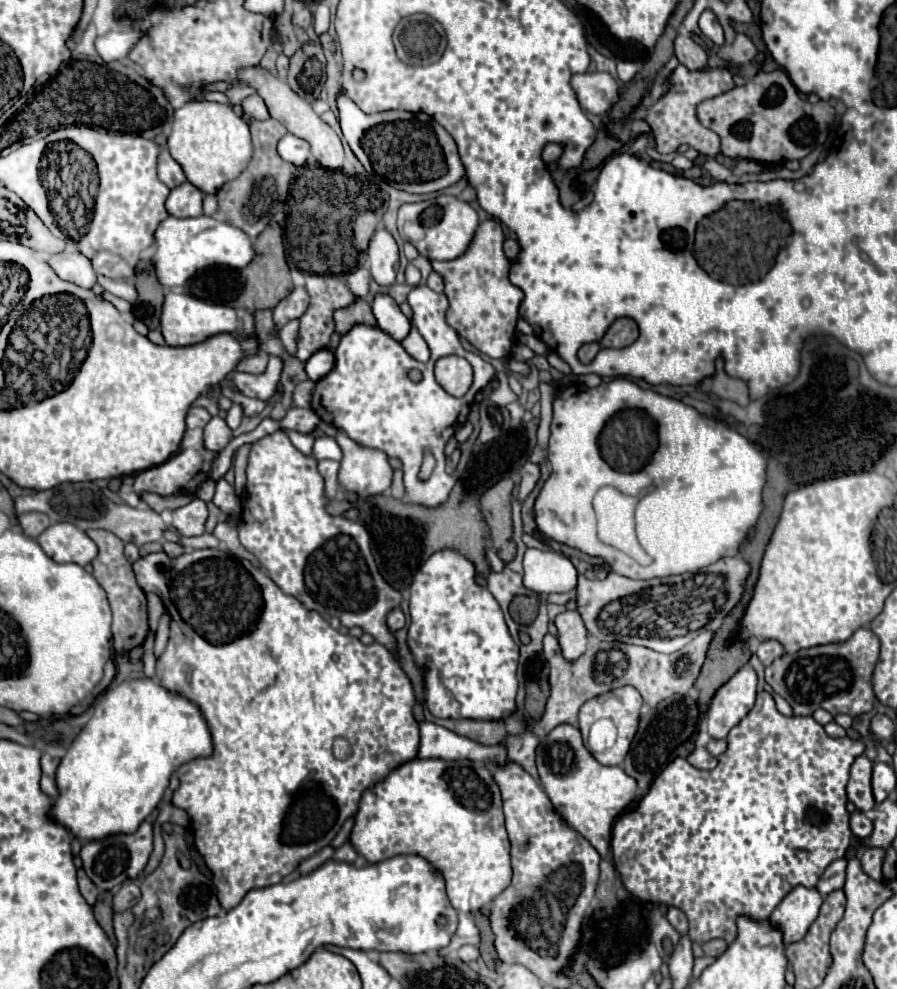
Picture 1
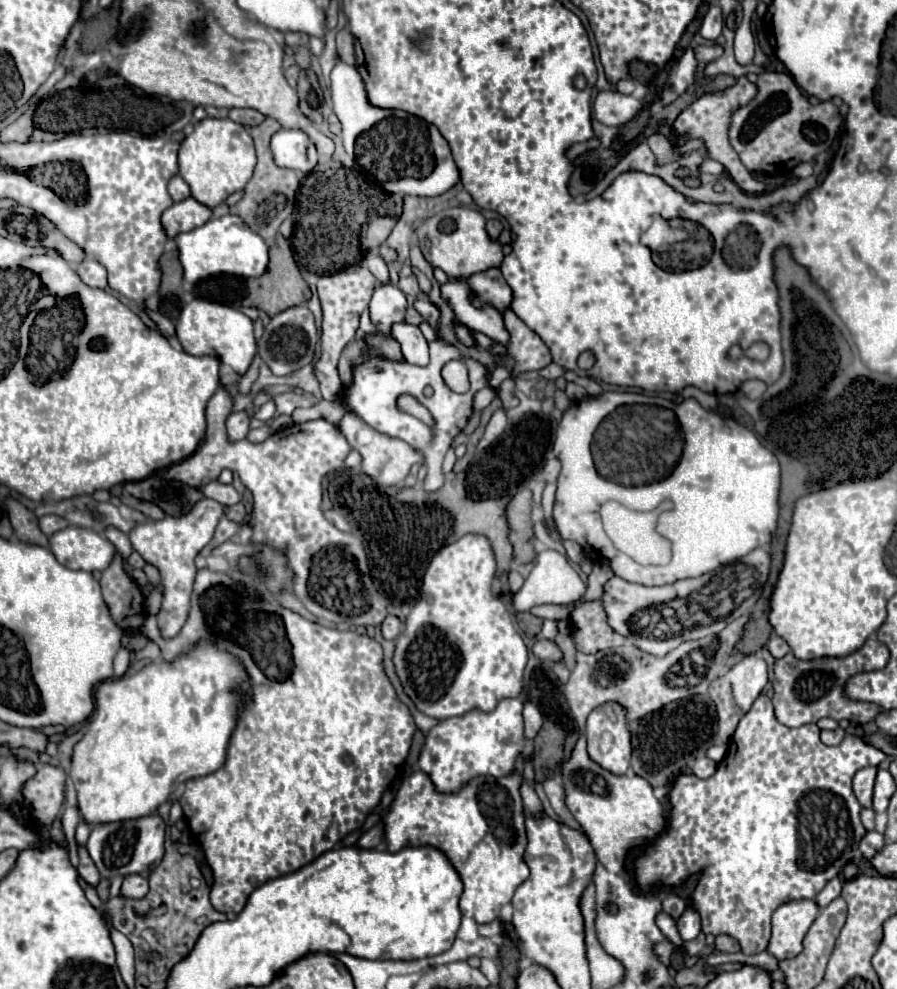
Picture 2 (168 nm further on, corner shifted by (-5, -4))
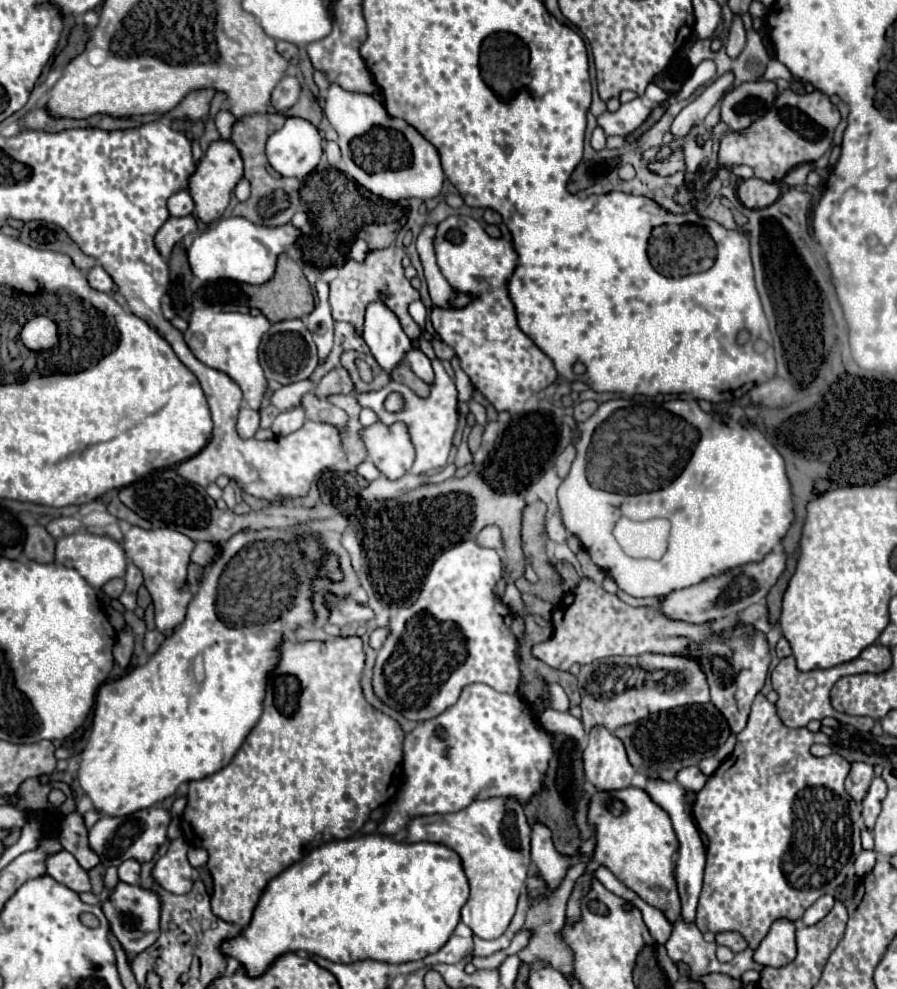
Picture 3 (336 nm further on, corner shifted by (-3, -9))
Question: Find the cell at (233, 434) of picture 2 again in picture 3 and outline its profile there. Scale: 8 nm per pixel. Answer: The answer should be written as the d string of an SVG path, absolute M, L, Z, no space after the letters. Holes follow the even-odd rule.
M243 407L239 411L239 419L237 419L237 433L239 433L239 437L243 437L243 439L253 437L255 431L259 429L259 421L261 421L259 411Z

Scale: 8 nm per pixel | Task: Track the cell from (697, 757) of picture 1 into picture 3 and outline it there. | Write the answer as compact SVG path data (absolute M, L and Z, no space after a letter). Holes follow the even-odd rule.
M685 767L683 771L679 771L677 781L681 783L681 787L683 787L683 789L697 793L697 791L701 791L701 789L703 789L703 785L705 785L705 781L707 781L707 777L699 771L699 767Z

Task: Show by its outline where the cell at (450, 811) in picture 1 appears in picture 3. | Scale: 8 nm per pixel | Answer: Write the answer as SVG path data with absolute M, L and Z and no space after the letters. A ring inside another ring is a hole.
M485 799L473 801L457 813L415 817L407 827L407 841L433 841L457 851L471 883L471 897L467 901L471 911L471 931L481 939L497 939L505 933L515 915L517 899L525 887L531 865L531 827L517 801Z

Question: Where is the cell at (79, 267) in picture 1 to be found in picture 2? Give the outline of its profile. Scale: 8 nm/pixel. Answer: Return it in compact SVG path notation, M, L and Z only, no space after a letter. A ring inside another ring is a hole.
M85 258L75 268L77 276L91 288L105 288L107 286L107 270L93 258Z

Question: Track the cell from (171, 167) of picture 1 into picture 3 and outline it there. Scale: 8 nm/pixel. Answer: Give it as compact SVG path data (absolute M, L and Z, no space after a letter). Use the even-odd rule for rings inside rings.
M179 191L169 197L167 207L169 207L171 217L185 217L185 215L193 215L195 203L193 203L189 191Z

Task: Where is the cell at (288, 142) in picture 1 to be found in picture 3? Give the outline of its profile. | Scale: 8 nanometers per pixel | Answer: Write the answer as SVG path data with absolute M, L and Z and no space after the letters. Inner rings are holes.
M289 117L267 141L267 159L283 177L305 177L321 159L321 135L305 119Z

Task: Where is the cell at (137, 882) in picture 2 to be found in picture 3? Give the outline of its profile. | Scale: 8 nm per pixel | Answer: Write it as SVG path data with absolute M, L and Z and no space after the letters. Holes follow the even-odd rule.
M135 859L123 861L119 867L119 879L125 883L139 883L139 863Z

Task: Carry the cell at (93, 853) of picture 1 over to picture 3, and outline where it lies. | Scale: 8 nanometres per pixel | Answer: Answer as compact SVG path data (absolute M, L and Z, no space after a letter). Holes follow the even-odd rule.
M149 807L135 811L133 815L125 817L111 817L103 815L91 829L89 829L89 845L95 853L101 855L101 863L105 867L109 865L121 865L127 859L137 859L139 863L151 861L155 851L165 843L167 839L167 827L169 827L171 815L163 807Z

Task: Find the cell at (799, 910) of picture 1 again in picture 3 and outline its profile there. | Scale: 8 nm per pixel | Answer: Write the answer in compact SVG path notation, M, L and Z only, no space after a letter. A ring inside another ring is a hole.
M779 919L755 949L755 963L763 967L783 967L795 959L795 923Z

